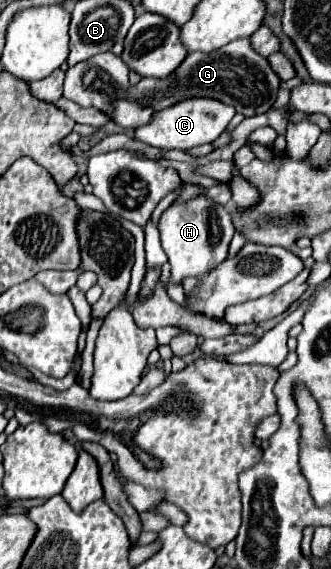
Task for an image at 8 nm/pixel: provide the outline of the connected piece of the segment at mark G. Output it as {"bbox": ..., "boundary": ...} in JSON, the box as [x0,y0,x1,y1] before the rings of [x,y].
{"bbox":[63,38,279,128],"boundary":[[[247,38],[235,40],[221,50],[215,50],[213,54],[189,54],[181,66],[163,80],[143,78],[131,88],[127,72],[127,66],[113,52],[97,54],[95,58],[79,62],[67,70],[63,96],[77,102],[79,106],[95,106],[107,114],[113,114],[113,120],[123,128],[137,128],[149,122],[153,112],[171,106],[173,102],[181,102],[181,98],[193,96],[217,98],[235,106],[235,110],[243,116],[263,114],[271,108],[279,90],[277,74],[273,74],[267,58],[251,50]]]}

